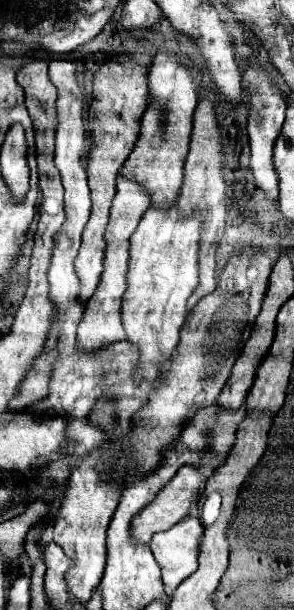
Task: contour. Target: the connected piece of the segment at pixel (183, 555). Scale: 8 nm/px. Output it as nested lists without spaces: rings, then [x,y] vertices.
[[[190,515],[172,529],[152,537],[150,549],[162,569],[162,581],[168,591],[174,591],[192,571],[196,571],[202,529],[200,519]]]

